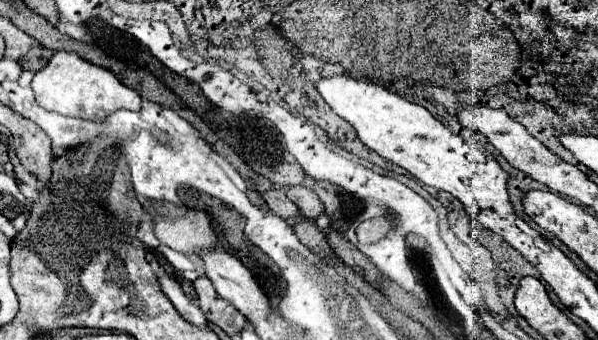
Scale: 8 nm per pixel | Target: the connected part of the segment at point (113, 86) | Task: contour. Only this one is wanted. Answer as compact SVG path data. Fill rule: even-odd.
M57 51L43 67L43 71L35 73L31 87L37 103L47 111L87 121L105 121L105 117L117 109L137 111L141 107L141 97L137 95L137 91L125 87L111 71L81 59L77 53L67 51Z

